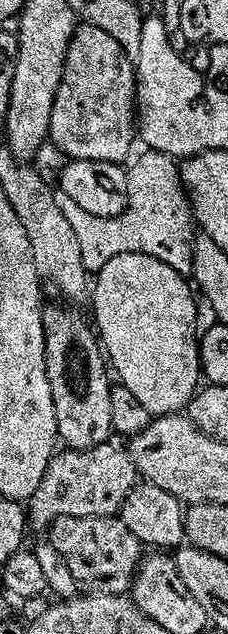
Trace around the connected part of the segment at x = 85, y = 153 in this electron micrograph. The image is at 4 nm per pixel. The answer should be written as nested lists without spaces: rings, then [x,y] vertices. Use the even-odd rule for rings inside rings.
[[[83,23],[75,31],[68,46],[60,90],[52,106],[49,143],[55,144],[70,160],[95,160],[109,164],[122,164],[134,140],[136,144],[136,92],[133,87],[125,88],[126,80],[133,81],[135,76],[135,65],[122,51],[116,38],[104,34],[104,30],[96,30],[92,25]]]

